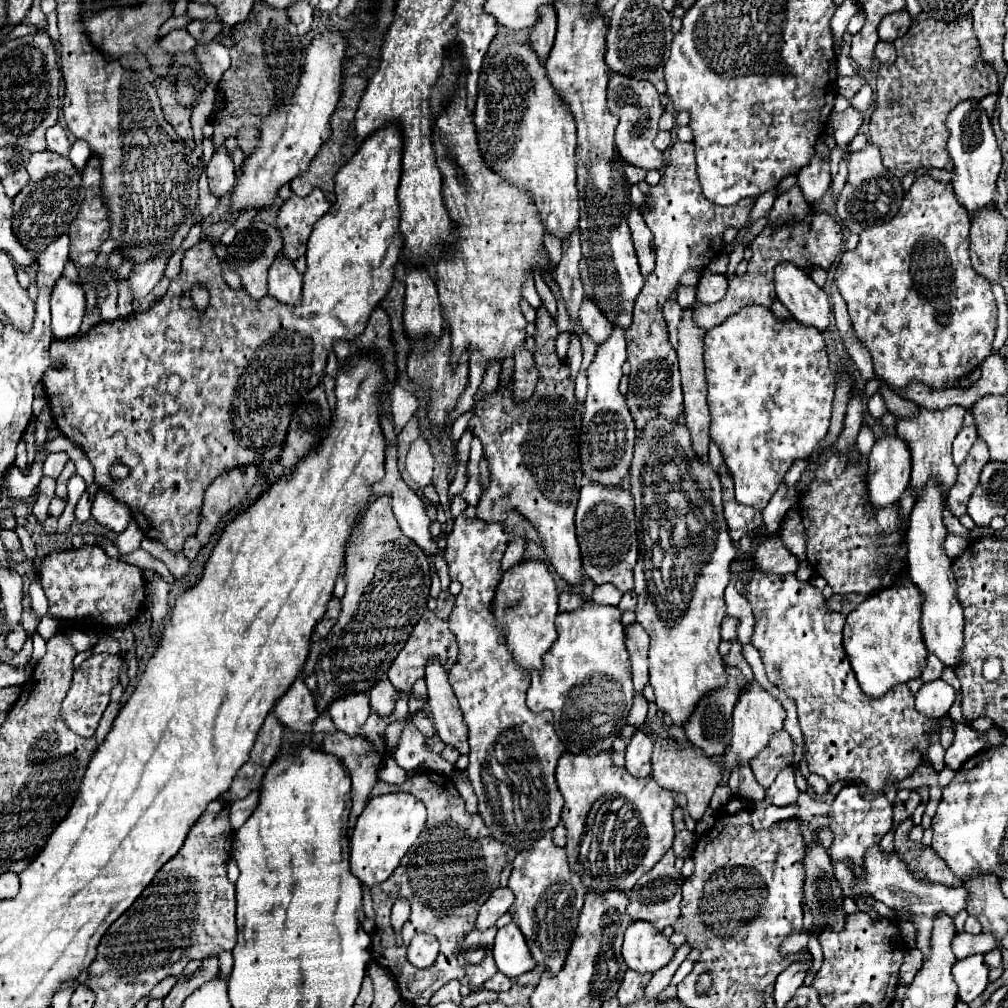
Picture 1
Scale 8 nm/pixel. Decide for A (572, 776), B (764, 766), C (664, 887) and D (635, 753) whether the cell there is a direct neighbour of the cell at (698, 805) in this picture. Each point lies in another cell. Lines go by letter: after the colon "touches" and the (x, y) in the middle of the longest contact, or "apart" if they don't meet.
A: touches (660, 785)
B: apart
C: apart
D: touches (650, 758)

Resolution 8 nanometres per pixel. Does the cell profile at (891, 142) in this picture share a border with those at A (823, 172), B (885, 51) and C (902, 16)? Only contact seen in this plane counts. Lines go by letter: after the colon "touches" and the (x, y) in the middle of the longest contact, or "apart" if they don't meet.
A: apart
B: touches (895, 58)
C: touches (905, 32)

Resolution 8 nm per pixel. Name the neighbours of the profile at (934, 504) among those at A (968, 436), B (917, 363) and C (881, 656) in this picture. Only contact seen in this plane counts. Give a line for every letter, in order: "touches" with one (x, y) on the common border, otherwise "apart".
A: apart
B: apart
C: touches (920, 612)

